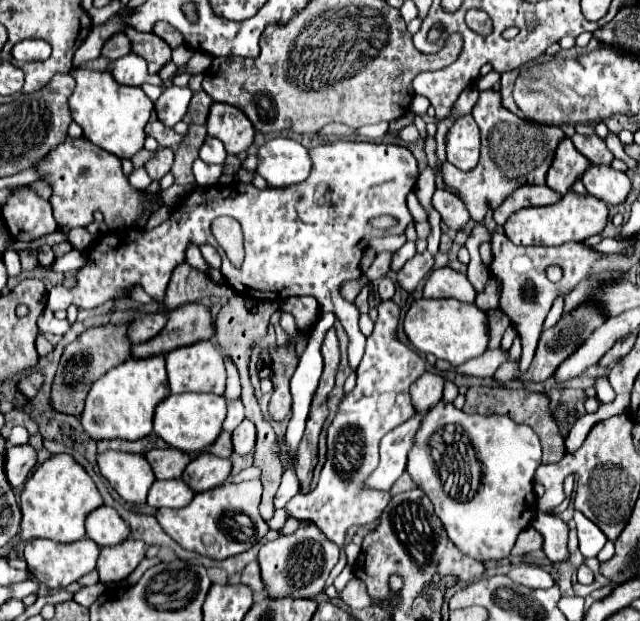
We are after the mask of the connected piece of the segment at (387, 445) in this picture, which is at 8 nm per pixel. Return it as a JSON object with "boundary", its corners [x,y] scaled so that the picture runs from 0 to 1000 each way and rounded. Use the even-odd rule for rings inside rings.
{"boundary":[[[669,662],[647,665],[638,681],[628,681],[625,688],[613,691],[600,707],[594,710],[594,749],[591,755],[575,768],[578,787],[600,787],[606,791],[622,768],[634,758],[638,746],[638,726],[644,723],[644,707],[650,707],[650,694],[656,691],[656,681]]]}

